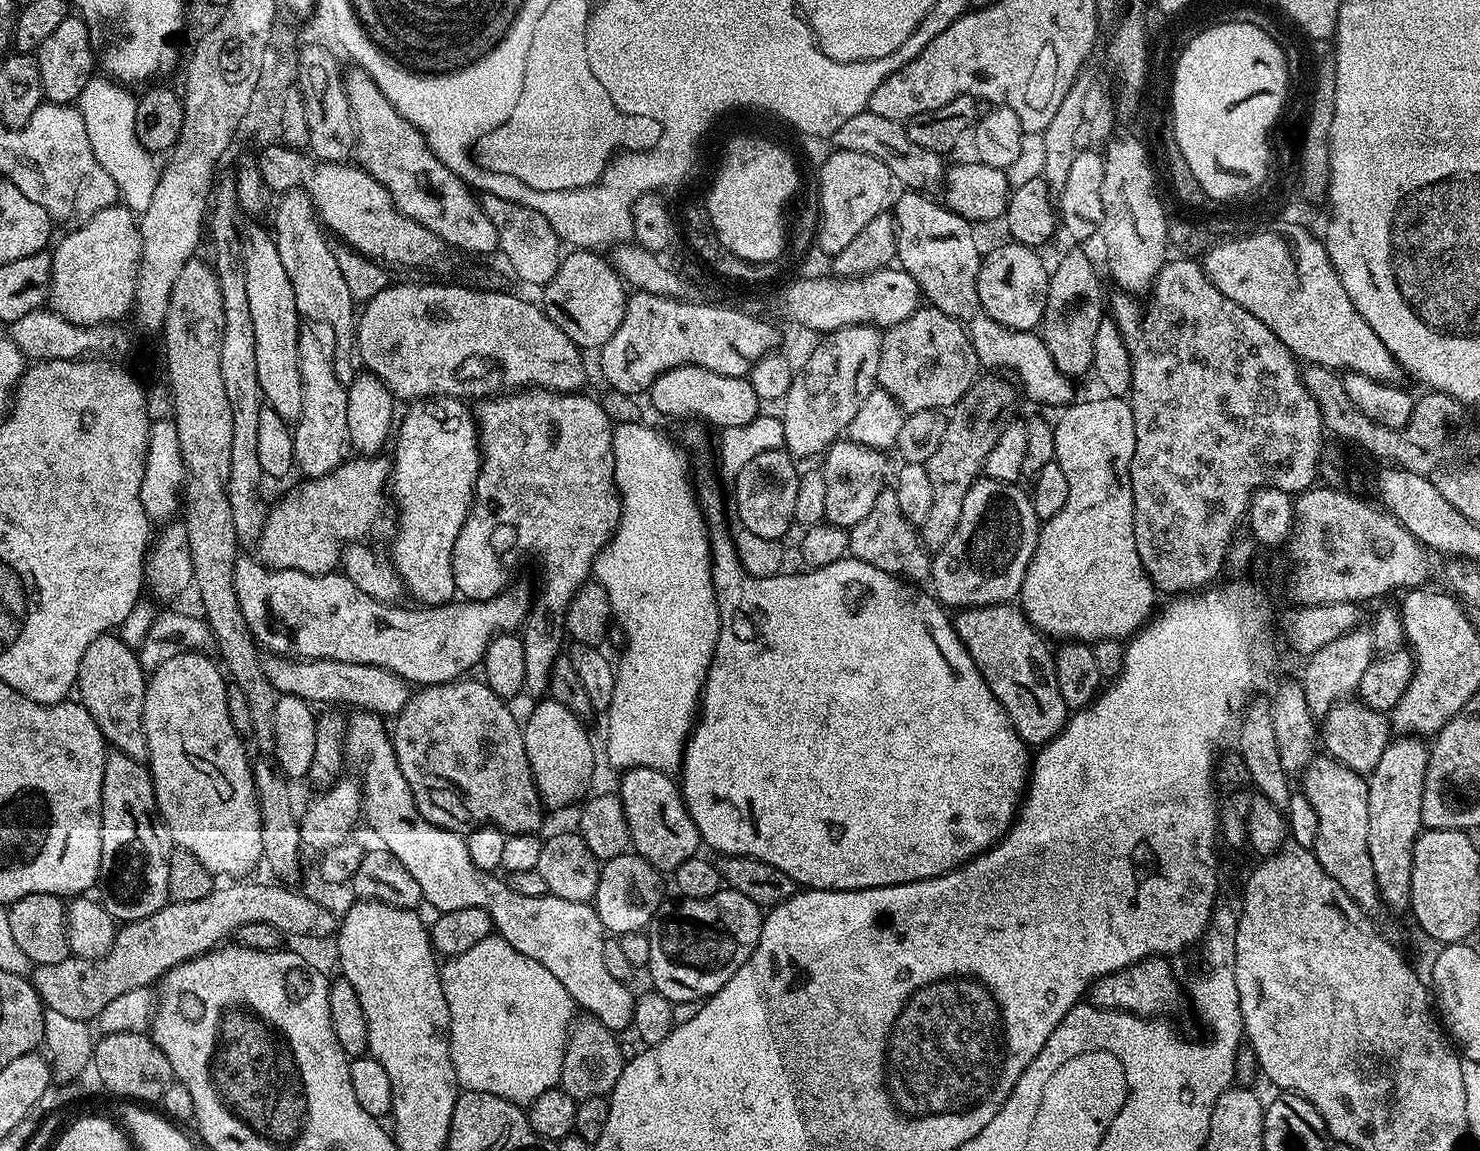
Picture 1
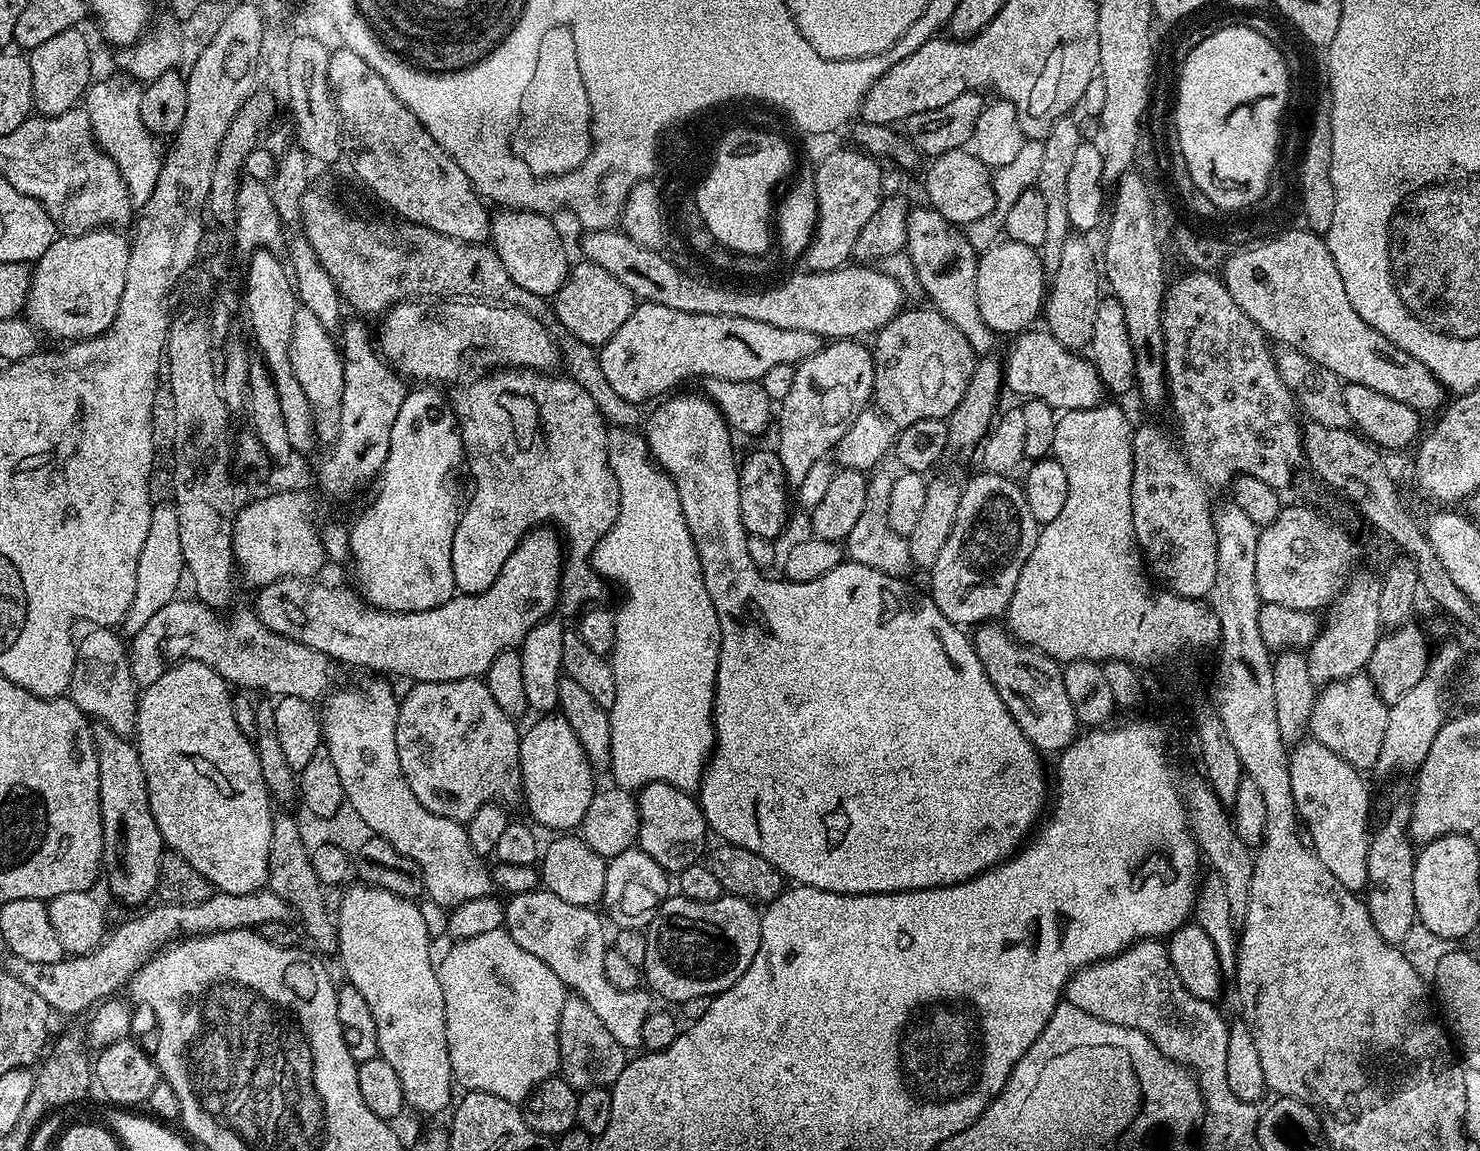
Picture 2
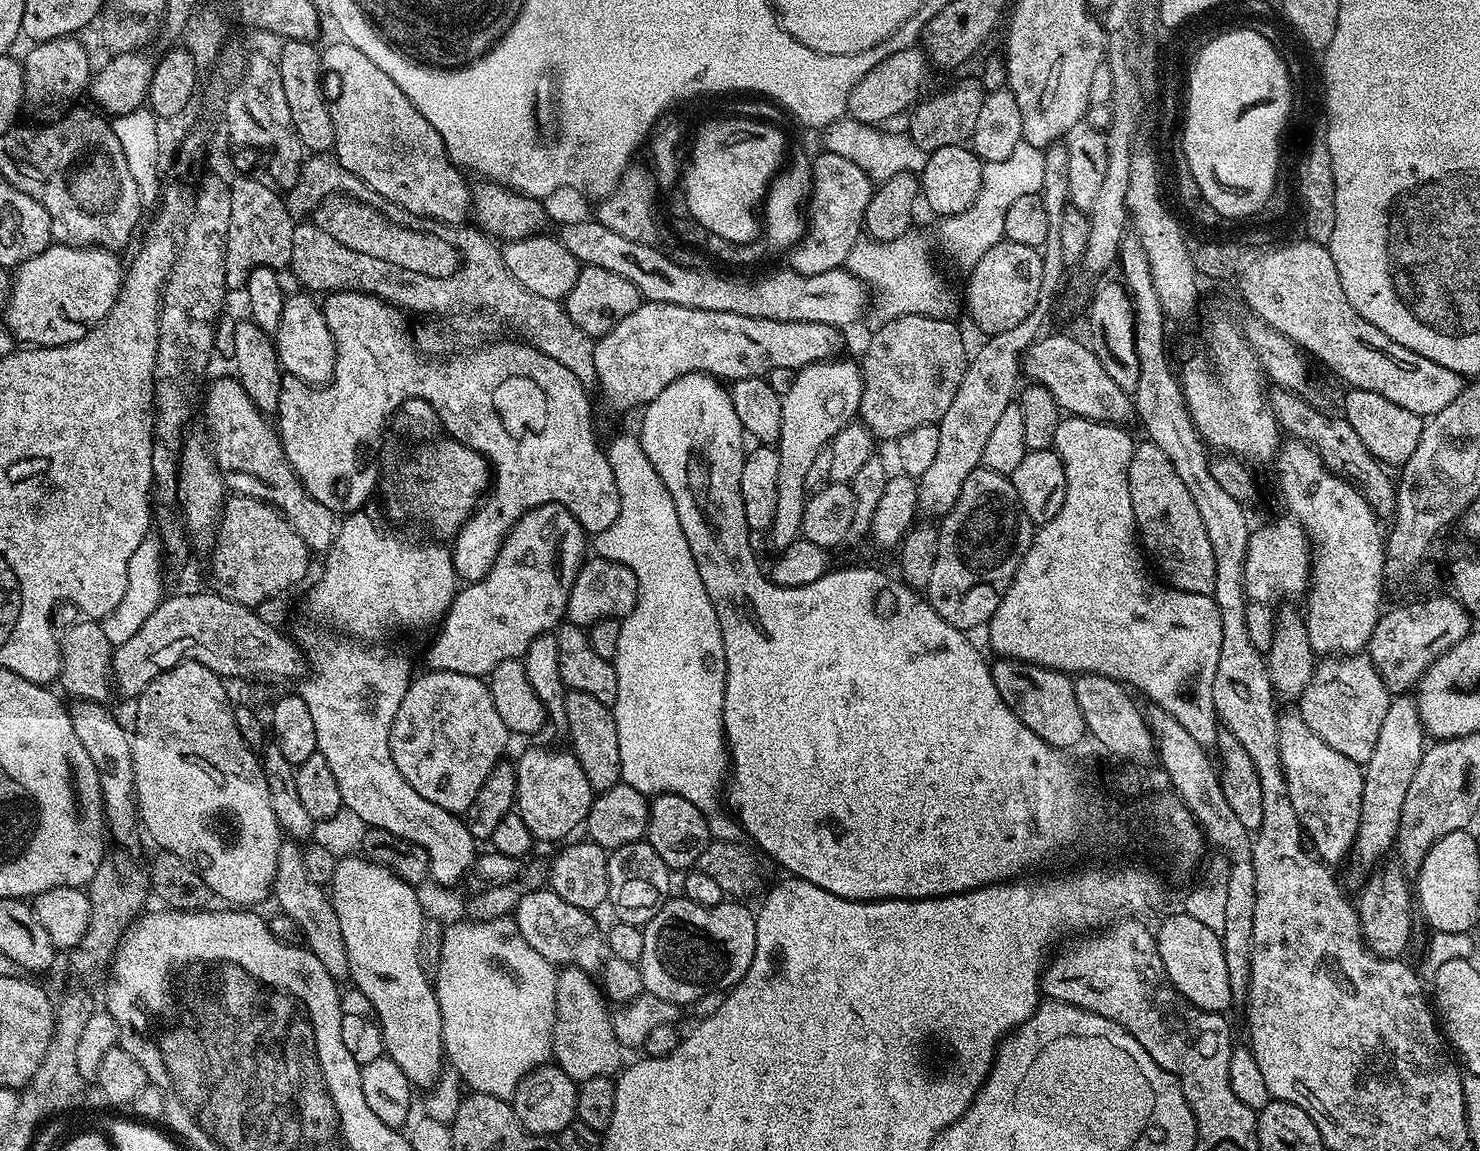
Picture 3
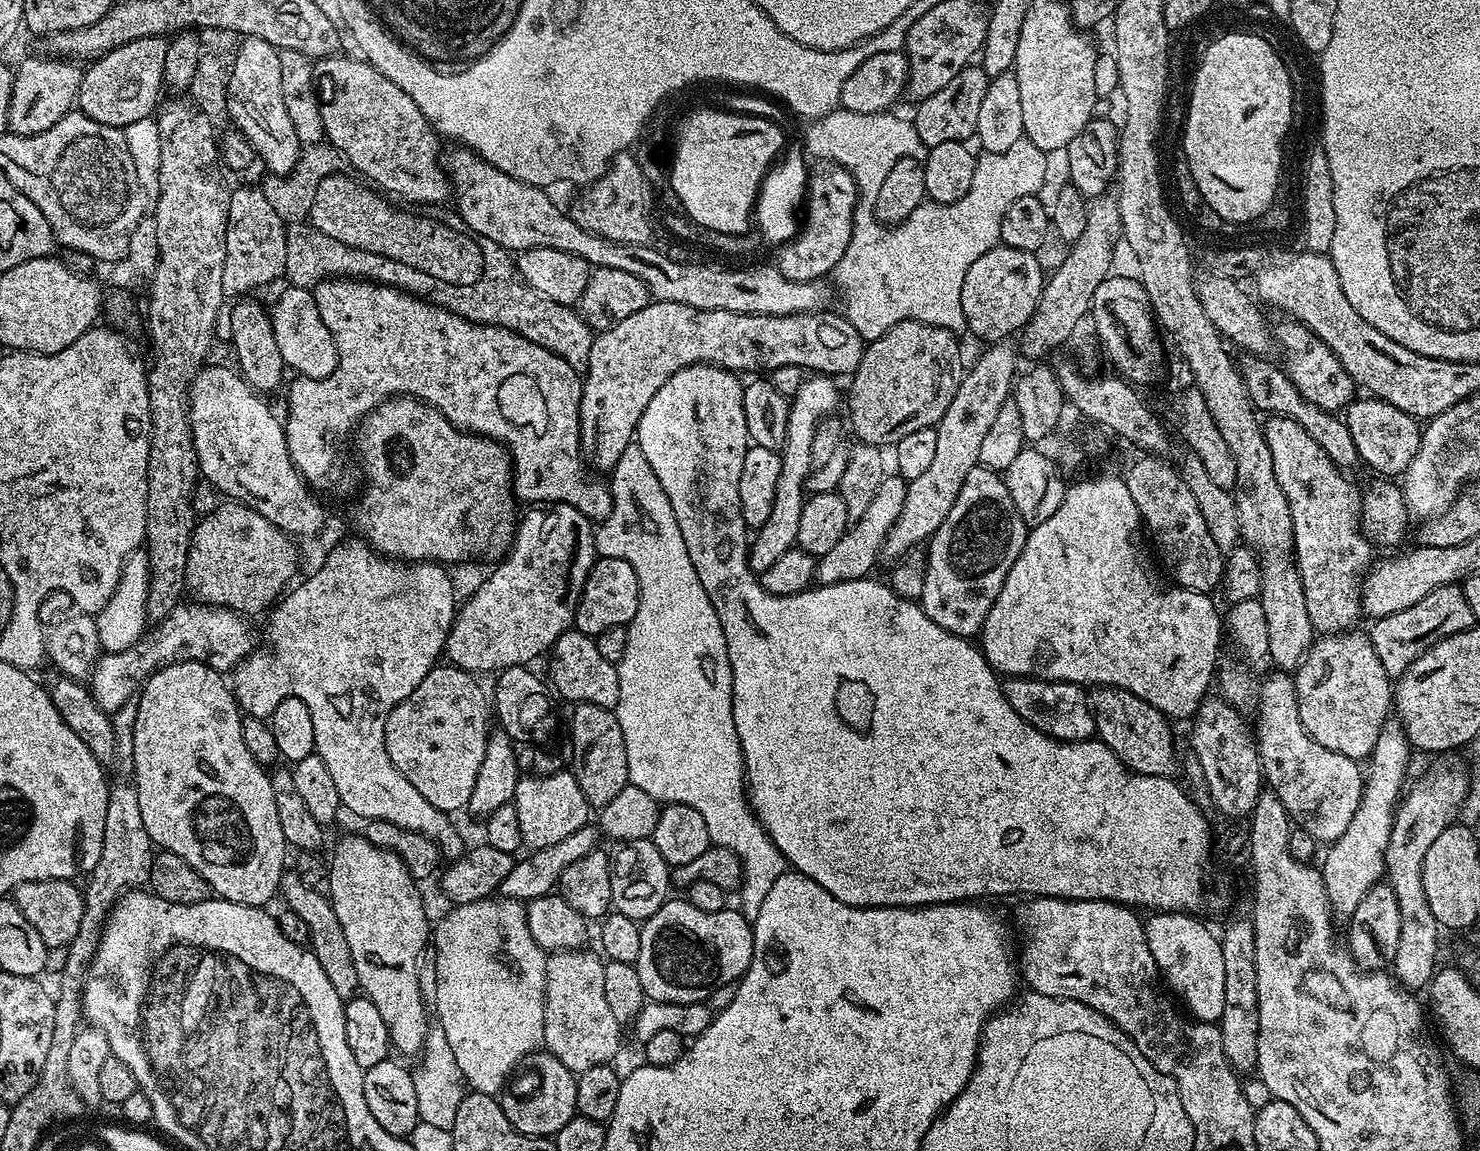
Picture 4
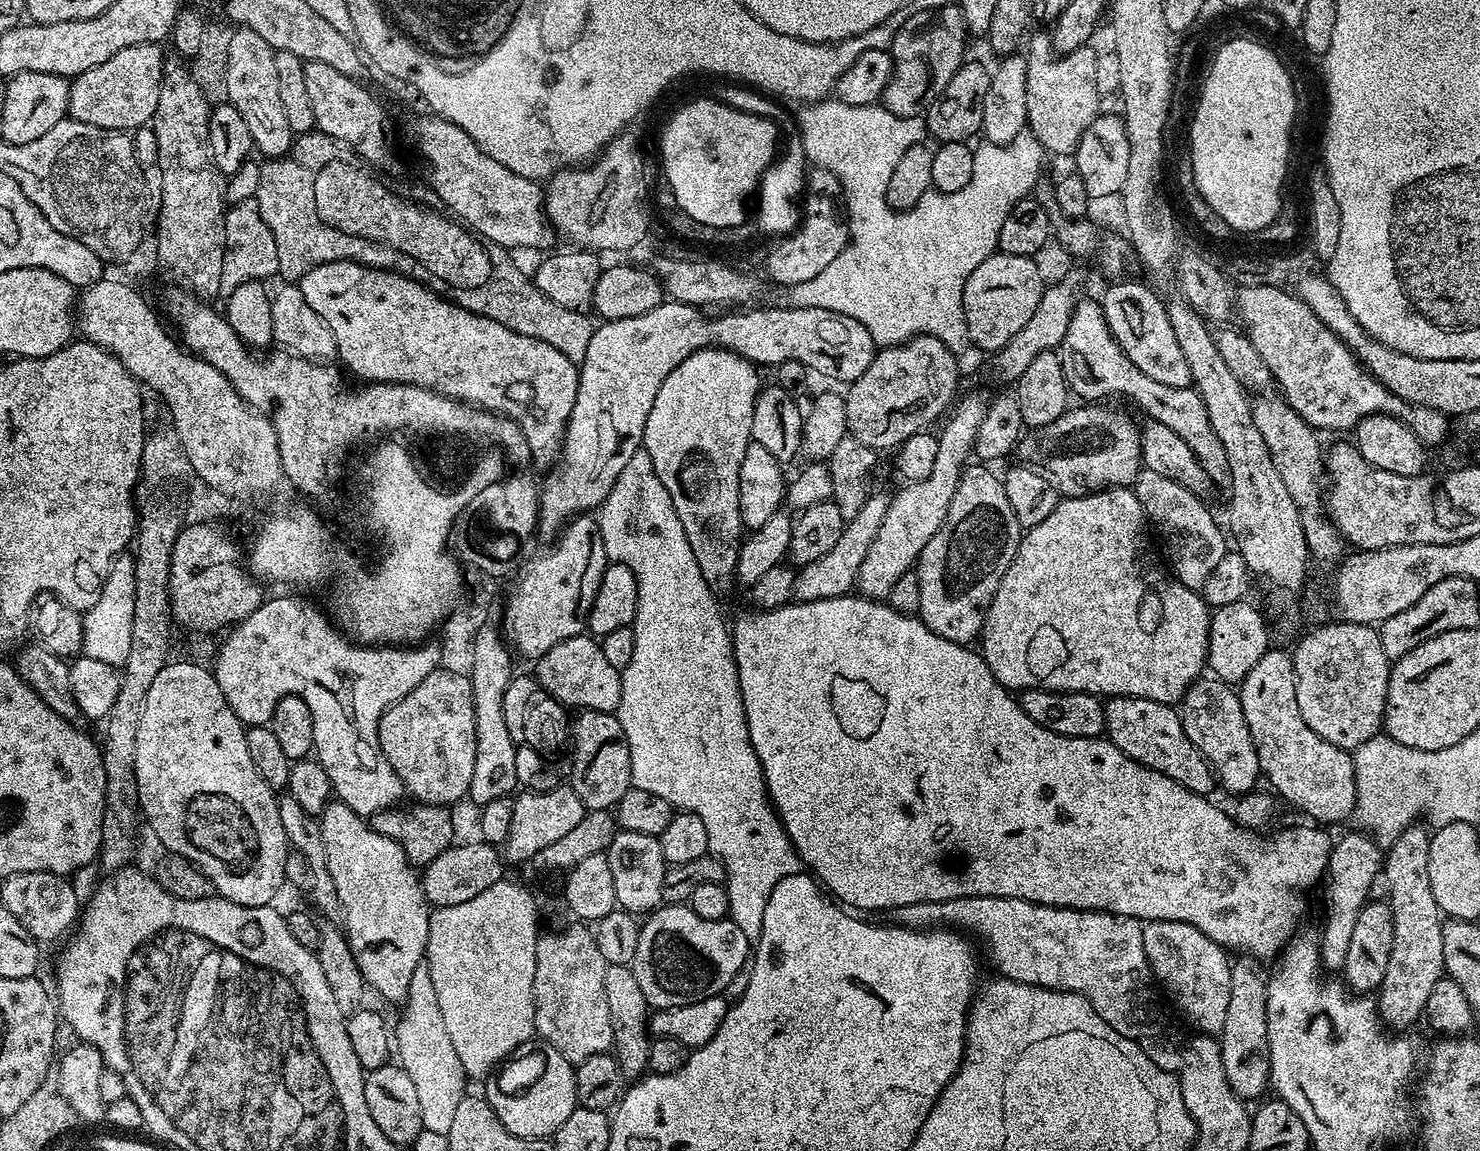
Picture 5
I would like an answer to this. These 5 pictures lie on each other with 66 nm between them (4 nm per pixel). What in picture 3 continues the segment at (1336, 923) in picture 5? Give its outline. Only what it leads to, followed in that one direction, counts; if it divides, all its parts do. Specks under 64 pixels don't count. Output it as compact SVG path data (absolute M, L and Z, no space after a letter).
M1408 694L1397 695L1388 705L1386 719L1378 729L1378 742L1374 742L1374 754L1370 754L1364 768L1362 810L1358 818L1358 834L1350 853L1350 860L1363 870L1379 865L1385 859L1384 854L1393 849L1402 802L1406 802L1406 790L1410 790L1410 781L1418 771L1418 762L1422 762L1425 747L1426 733L1415 699Z

